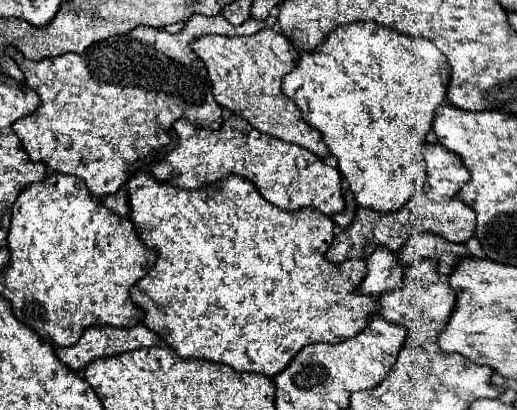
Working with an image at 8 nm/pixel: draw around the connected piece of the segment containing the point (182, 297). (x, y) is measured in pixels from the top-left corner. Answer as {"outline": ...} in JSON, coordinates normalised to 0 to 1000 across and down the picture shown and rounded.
{"outline":[[[267,410],[263,420],[251,424],[244,459],[248,459],[248,488],[251,488],[248,532],[255,537],[275,595],[302,615],[302,649],[271,688],[263,688],[255,698],[251,722],[255,722],[255,737],[271,751],[271,761],[279,761],[275,785],[290,805],[309,815],[309,824],[333,854],[340,854],[340,863],[348,863],[352,873],[395,873],[395,878],[441,888],[460,907],[503,907],[503,912],[526,922],[530,912],[545,907],[588,844],[611,839],[611,834],[650,839],[658,829],[673,829],[673,824],[689,820],[708,795],[708,780],[716,766],[731,761],[723,722],[689,722],[685,717],[685,707],[696,698],[696,688],[708,673],[708,639],[704,634],[673,634],[665,644],[642,644],[627,629],[634,600],[642,595],[646,541],[607,507],[576,507],[569,517],[542,512],[538,502],[522,498],[480,434],[456,429],[456,424],[429,434],[429,439],[422,439],[398,459],[387,459],[387,463],[356,463],[356,459],[333,454],[325,444],[302,439],[286,410]]]}

